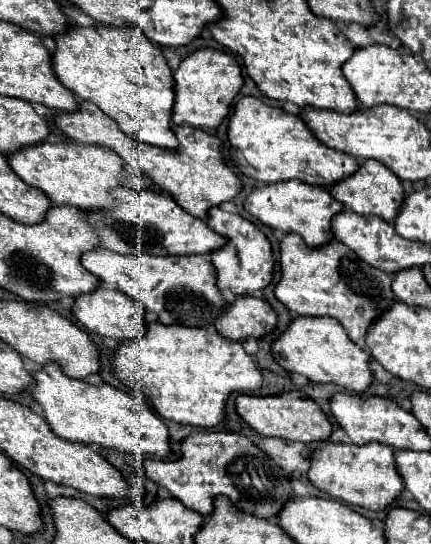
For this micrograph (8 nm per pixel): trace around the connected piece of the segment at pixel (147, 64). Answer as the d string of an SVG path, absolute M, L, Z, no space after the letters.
M71 27L65 35L53 37L57 43L57 51L53 53L53 69L59 81L71 89L79 99L97 105L105 115L117 121L119 129L131 135L135 141L175 151L179 141L171 127L171 113L175 103L175 81L173 73L163 57L163 53L153 47L153 43L133 27L113 29L113 27Z

